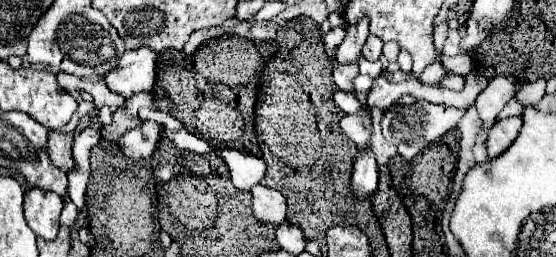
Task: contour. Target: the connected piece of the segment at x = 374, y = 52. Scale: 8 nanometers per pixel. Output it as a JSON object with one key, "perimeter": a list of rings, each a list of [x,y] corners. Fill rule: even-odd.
{"perimeter":[[[369,35],[369,39],[365,41],[361,53],[363,53],[363,57],[367,61],[377,61],[381,57],[381,47],[383,47],[383,41],[379,37],[375,37],[375,35]]]}

